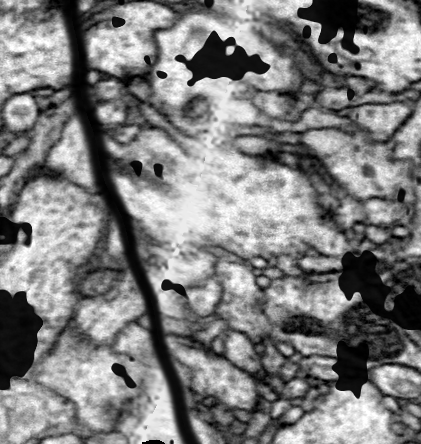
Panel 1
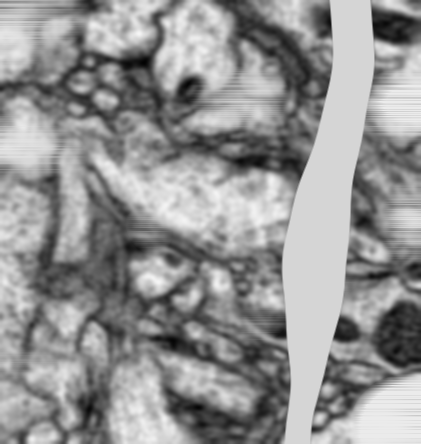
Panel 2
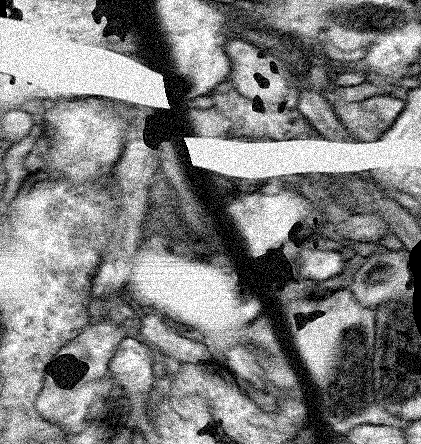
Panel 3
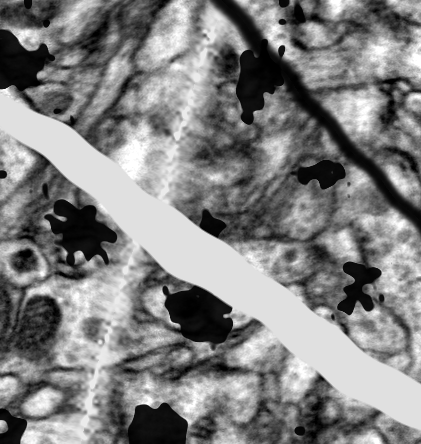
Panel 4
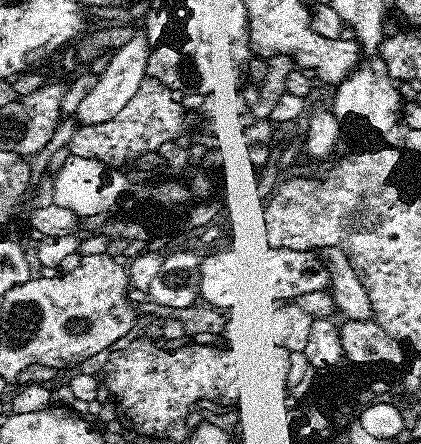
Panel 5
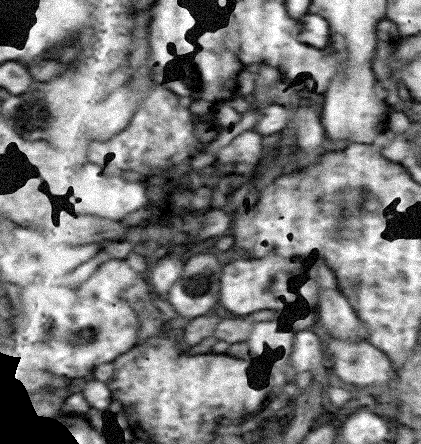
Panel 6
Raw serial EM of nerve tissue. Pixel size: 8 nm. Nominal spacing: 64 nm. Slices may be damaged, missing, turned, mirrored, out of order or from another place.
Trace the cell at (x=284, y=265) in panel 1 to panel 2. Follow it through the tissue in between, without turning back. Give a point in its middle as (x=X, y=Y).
(x=269, y=261)

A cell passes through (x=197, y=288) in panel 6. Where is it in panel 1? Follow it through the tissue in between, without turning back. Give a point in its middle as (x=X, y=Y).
(x=203, y=299)

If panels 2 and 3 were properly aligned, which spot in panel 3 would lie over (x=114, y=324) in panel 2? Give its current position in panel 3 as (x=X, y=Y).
(x=154, y=342)

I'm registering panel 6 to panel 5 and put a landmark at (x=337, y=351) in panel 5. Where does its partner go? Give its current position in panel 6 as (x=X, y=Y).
(x=320, y=362)

